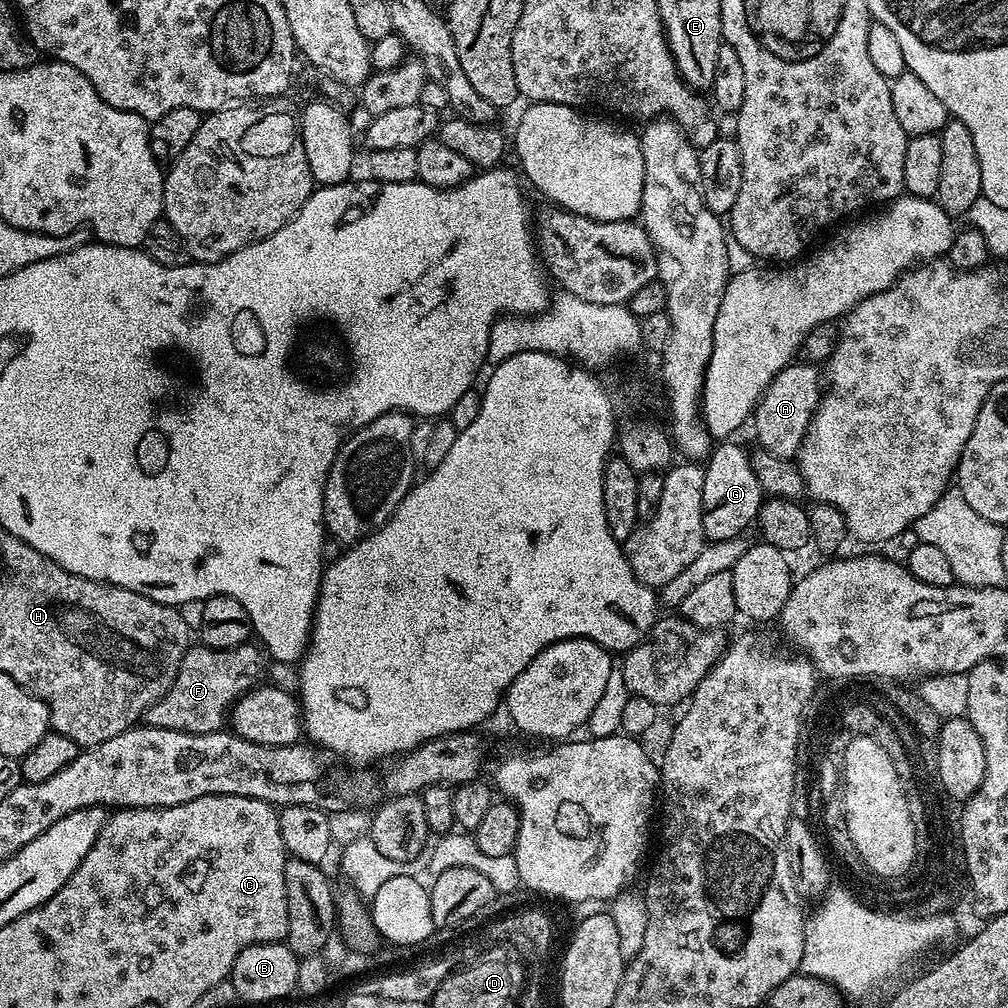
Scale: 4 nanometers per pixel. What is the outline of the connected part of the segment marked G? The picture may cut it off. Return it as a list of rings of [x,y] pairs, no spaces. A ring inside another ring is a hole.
[[[736,442],[717,443],[703,465],[702,526],[709,541],[740,536],[748,520],[752,522],[757,519],[760,505],[766,499],[762,486],[755,477],[749,453],[744,453],[738,445],[732,443]]]

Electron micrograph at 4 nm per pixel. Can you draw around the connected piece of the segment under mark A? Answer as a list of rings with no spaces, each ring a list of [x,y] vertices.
[[[793,362],[787,364],[772,379],[768,389],[764,391],[760,396],[760,401],[756,403],[754,413],[758,442],[756,444],[780,459],[792,460],[800,451],[804,435],[816,413],[816,407],[820,405],[821,395],[822,372],[815,363]]]

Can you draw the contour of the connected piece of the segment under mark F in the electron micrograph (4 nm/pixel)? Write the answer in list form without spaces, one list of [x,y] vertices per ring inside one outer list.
[[[252,642],[228,648],[225,652],[203,646],[189,647],[170,690],[166,690],[166,694],[148,708],[147,723],[154,728],[190,734],[221,731],[234,705],[243,700],[252,689],[259,688],[265,679],[264,660],[266,661],[265,653]]]

